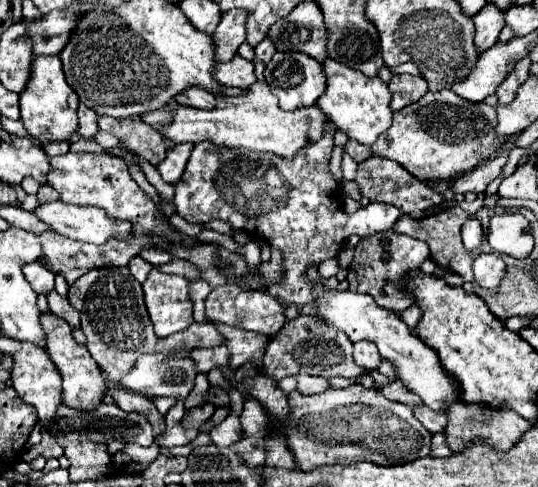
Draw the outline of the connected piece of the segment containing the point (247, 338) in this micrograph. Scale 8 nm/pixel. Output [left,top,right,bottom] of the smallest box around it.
[215,324,269,370]

